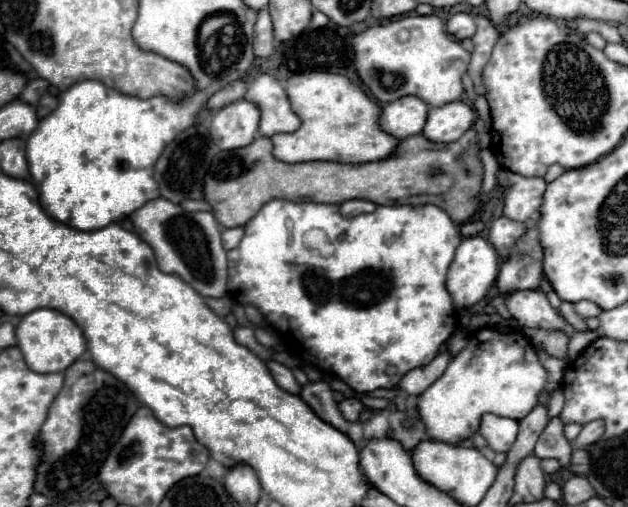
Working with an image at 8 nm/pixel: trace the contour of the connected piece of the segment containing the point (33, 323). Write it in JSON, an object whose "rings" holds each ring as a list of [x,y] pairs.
{"rings":[[[49,308],[33,310],[21,318],[21,322],[17,324],[17,346],[23,352],[27,366],[41,374],[65,372],[87,350],[81,328],[69,316]]]}

